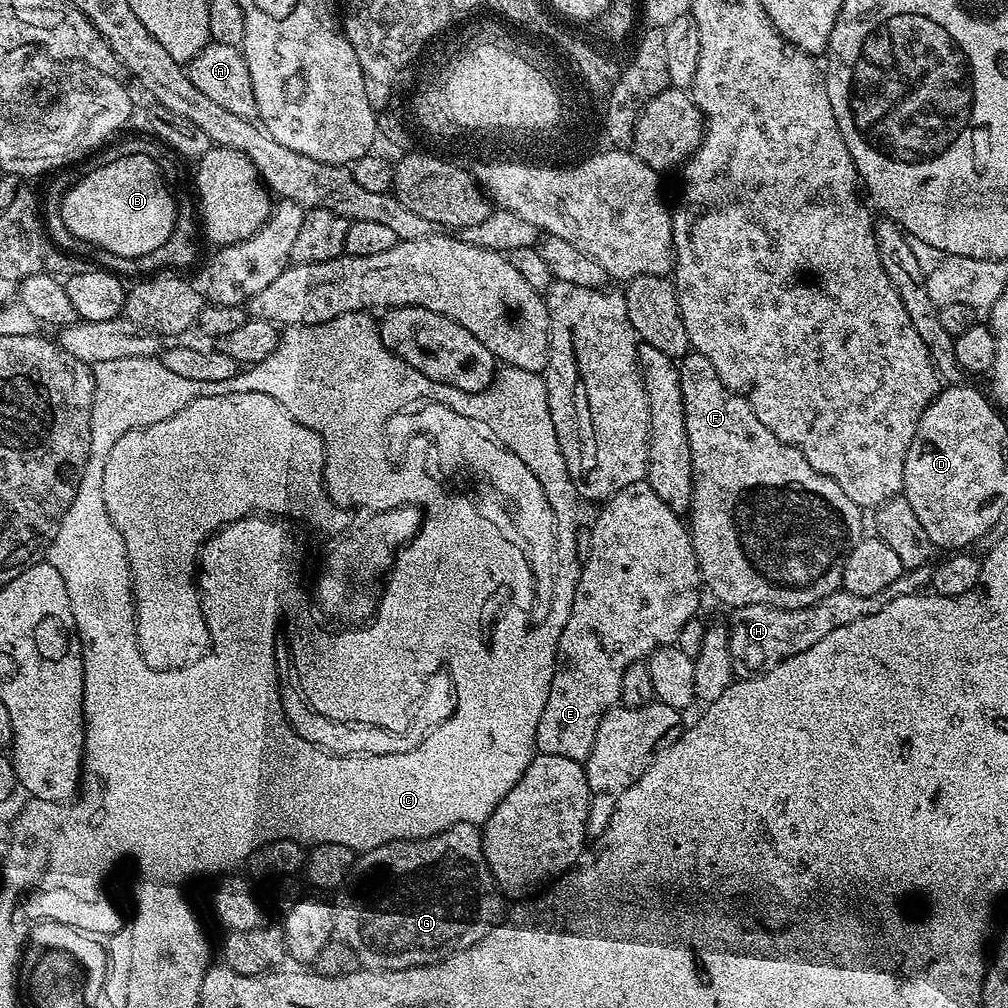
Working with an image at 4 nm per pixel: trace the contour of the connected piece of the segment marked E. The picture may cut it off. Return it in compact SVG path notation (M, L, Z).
M647 479L633 482L630 486L625 486L623 490L618 490L610 499L603 501L600 513L596 516L596 521L590 524L592 530L592 545L590 554L583 557L578 586L574 590L574 602L570 610L570 618L560 635L558 650L556 651L556 669L554 670L554 682L550 686L550 694L546 698L546 706L542 710L542 718L538 718L538 734L536 735L537 753L558 754L558 758L570 758L571 760L585 761L588 759L590 750L594 746L594 734L598 734L598 726L602 718L610 709L620 704L620 695L622 694L622 676L626 670L637 662L647 661L650 653L655 648L667 648L675 645L678 634L682 634L682 626L686 622L697 619L700 608L700 592L702 593L702 581L700 579L700 567L698 558L694 550L692 533L689 525L682 521L681 513L670 510L658 494L649 486Z

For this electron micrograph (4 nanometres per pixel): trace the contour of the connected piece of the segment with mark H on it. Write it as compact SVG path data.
M931 563L907 569L898 579L890 582L890 586L886 586L884 592L873 596L850 594L841 590L822 598L817 604L798 610L786 610L761 604L751 604L745 608L735 609L731 613L732 624L730 623L728 628L733 677L749 680L774 670L774 666L786 662L786 658L794 658L794 654L802 654L802 650L810 650L810 646L814 646L814 642L819 642L821 638L826 638L830 630L838 630L838 626L850 626L850 622L858 622L858 618L878 614L878 610L894 602L894 598L923 593L931 585L932 570Z

